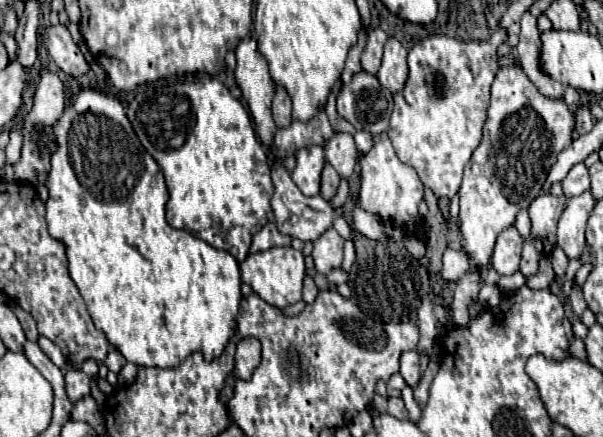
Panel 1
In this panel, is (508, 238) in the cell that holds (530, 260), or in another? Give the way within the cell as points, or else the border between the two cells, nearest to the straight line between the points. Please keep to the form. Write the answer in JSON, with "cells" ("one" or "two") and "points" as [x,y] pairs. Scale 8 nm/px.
{"cells":"two","points":[[520,271],[520,262],[522,257],[522,250],[524,247],[524,240]]}

